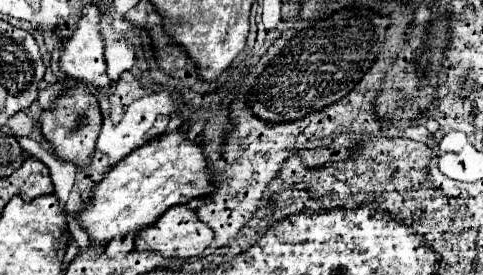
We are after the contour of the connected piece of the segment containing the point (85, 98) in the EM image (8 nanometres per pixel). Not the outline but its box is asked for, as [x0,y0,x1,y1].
[39,84,101,166]

